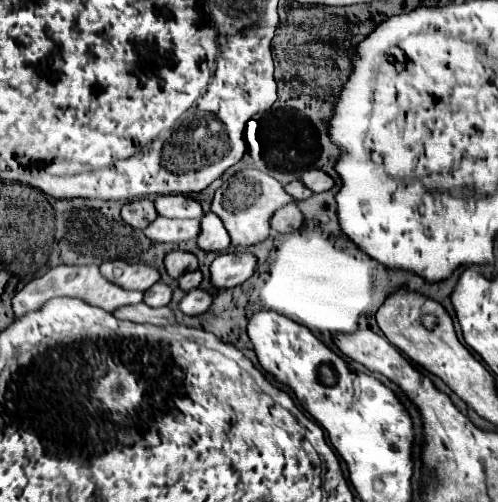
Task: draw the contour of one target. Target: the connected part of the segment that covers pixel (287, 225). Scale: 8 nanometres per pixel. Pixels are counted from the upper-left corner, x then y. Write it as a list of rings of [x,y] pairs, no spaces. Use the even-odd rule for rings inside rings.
[[[287,204],[287,206],[281,206],[269,220],[271,228],[275,232],[295,232],[301,228],[303,224],[303,214],[299,214],[299,208],[297,204]]]

